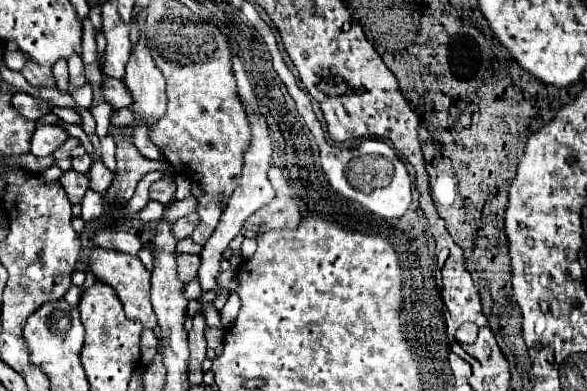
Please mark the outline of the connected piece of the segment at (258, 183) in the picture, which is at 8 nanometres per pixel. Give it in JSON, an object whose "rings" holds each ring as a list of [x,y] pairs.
{"rings":[[[243,102],[243,108],[247,112],[247,120],[249,120],[249,128],[251,128],[251,140],[249,140],[249,146],[243,154],[243,172],[241,172],[241,182],[237,186],[237,190],[231,194],[229,198],[229,204],[227,208],[223,210],[223,216],[219,220],[219,226],[215,230],[215,234],[209,238],[209,242],[203,246],[203,252],[201,252],[201,268],[199,268],[199,284],[201,284],[201,290],[203,292],[211,292],[217,288],[217,276],[221,272],[219,268],[219,262],[223,258],[223,252],[229,248],[229,242],[241,232],[243,228],[243,222],[245,218],[249,218],[253,212],[257,212],[261,206],[269,204],[275,196],[275,190],[271,188],[269,180],[267,180],[267,170],[271,168],[271,136],[267,132],[267,124],[265,124],[265,118],[251,112],[247,108],[247,104]]]}

